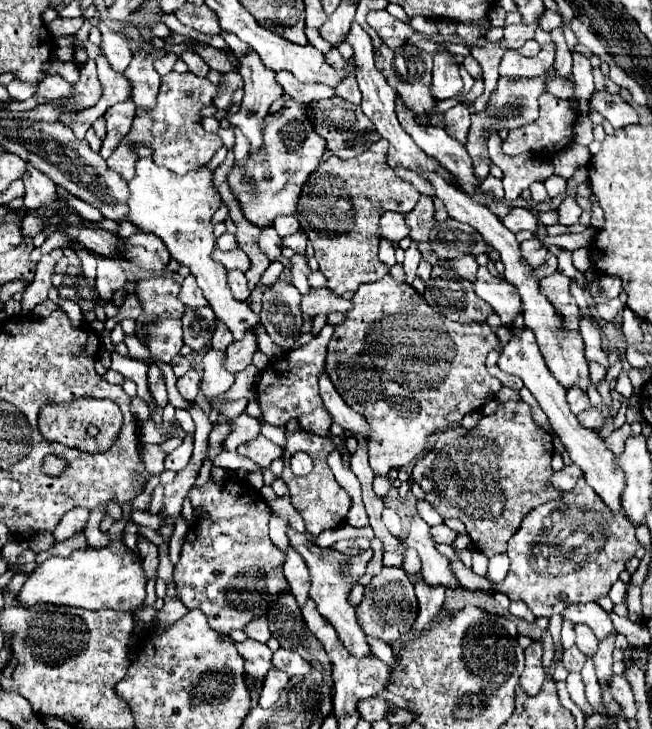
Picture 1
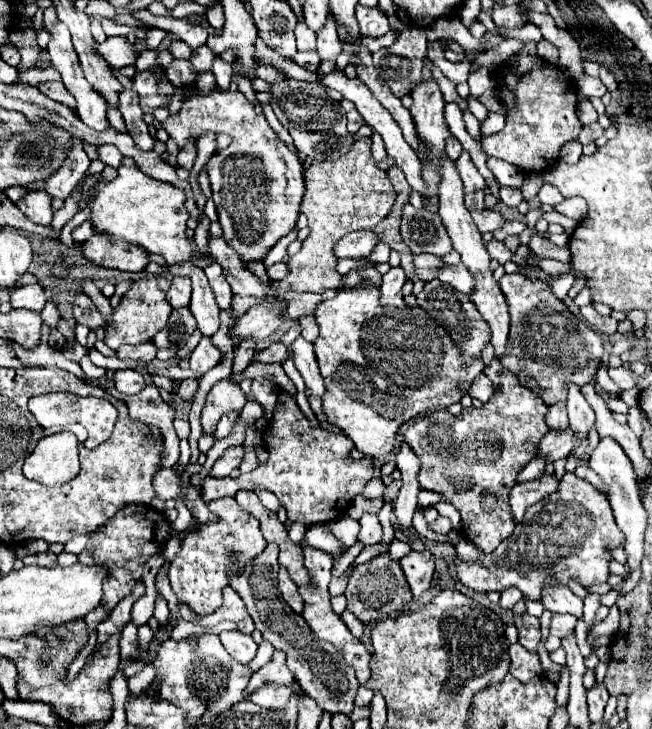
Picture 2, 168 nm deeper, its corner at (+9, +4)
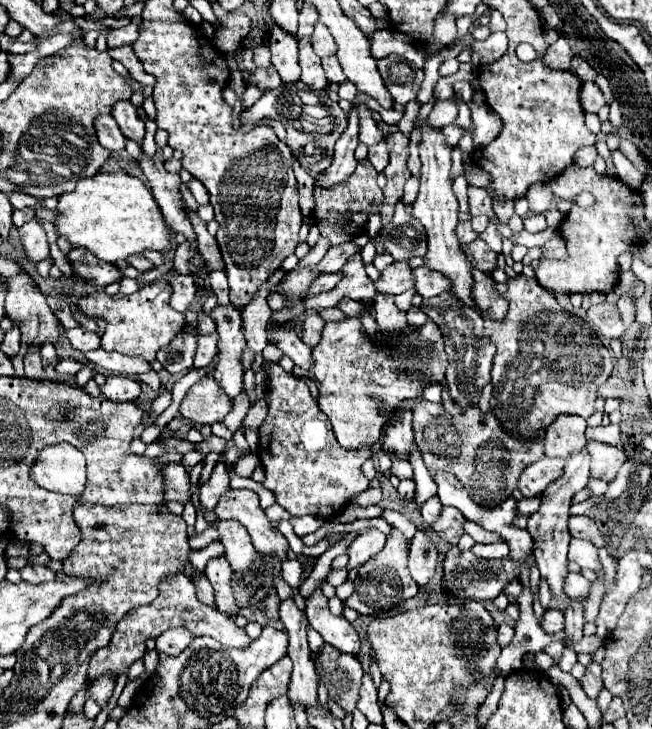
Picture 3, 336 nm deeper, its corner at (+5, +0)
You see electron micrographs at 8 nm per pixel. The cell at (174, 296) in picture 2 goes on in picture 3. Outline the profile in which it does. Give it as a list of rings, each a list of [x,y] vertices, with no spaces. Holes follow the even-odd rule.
[[[173,276],[169,278],[169,284],[173,288],[173,294],[171,294],[171,300],[169,304],[179,310],[179,312],[185,312],[185,308],[189,306],[189,300],[193,300],[195,296],[195,284],[193,284],[193,278],[191,276]]]

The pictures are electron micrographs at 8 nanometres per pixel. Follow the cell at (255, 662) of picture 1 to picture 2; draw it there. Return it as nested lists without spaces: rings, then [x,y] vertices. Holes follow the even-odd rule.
[[[237,630],[235,632],[221,632],[219,638],[221,638],[221,644],[227,648],[227,652],[235,660],[239,660],[241,664],[249,664],[257,654],[255,640],[243,632],[237,632]]]

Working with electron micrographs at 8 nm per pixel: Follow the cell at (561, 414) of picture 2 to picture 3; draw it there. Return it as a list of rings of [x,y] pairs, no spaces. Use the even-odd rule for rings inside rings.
[[[557,416],[545,432],[547,458],[571,458],[585,446],[585,420],[579,416]]]

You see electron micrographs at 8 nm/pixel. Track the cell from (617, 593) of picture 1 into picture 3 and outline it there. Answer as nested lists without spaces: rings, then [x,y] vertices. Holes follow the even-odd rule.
[[[569,572],[567,578],[565,578],[563,590],[569,598],[583,598],[589,592],[589,580],[585,580],[581,574]]]

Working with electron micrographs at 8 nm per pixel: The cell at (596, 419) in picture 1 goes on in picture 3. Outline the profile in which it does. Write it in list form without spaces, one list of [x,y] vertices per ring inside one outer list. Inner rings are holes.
[[[541,458],[541,460],[533,462],[519,476],[519,490],[521,490],[521,494],[525,498],[531,498],[531,496],[543,492],[553,480],[563,476],[563,470],[565,470],[565,462],[563,460]]]

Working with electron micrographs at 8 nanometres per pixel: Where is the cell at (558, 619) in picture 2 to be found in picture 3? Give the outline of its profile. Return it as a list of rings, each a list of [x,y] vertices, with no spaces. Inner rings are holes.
[[[545,610],[543,618],[541,618],[541,628],[547,632],[547,634],[555,634],[559,630],[563,630],[565,626],[565,618],[563,618],[563,612],[561,610]]]

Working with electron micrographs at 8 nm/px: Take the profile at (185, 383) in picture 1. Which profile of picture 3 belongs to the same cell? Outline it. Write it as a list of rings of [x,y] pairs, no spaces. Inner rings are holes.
[[[205,376],[189,388],[179,406],[179,412],[183,418],[197,424],[213,424],[223,422],[231,408],[233,400],[229,400],[229,396],[225,396],[225,392],[217,388],[217,382],[213,378]]]

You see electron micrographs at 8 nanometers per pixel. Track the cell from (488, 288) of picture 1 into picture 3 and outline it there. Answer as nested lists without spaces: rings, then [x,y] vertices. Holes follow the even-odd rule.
[[[425,266],[415,268],[413,276],[415,276],[415,292],[423,300],[429,300],[441,292],[449,292],[449,280],[445,280],[445,276],[437,276],[437,272],[429,272],[429,268]]]

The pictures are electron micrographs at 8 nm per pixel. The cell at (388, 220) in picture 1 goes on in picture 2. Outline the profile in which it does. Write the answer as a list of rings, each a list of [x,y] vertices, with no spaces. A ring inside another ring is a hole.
[[[367,228],[367,230],[357,230],[357,232],[349,232],[349,236],[345,236],[345,240],[337,242],[337,256],[339,258],[361,258],[361,256],[369,256],[373,252],[373,248],[377,246],[377,242],[381,240],[381,234],[377,234],[375,230]]]

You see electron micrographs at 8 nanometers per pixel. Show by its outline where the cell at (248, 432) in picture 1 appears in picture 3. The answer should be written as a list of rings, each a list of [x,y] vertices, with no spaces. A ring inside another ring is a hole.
[[[215,306],[209,314],[217,324],[219,354],[215,366],[217,384],[233,398],[243,392],[243,366],[241,354],[245,348],[245,336],[241,328],[241,314],[231,306]]]

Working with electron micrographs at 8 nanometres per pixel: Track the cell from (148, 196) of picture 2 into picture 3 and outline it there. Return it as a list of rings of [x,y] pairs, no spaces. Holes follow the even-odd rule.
[[[97,172],[91,178],[83,178],[73,192],[67,192],[59,198],[59,204],[55,208],[57,220],[55,230],[57,236],[63,236],[73,248],[85,248],[91,254],[95,254],[103,262],[115,262],[125,260],[129,254],[141,254],[143,250],[157,250],[167,254],[171,250],[171,230],[167,228],[161,210],[157,210],[157,204],[153,200],[151,190],[135,176],[129,176],[127,172]]]

